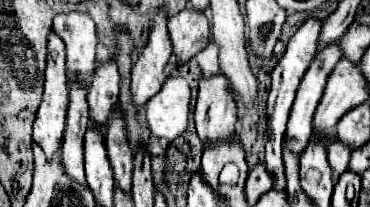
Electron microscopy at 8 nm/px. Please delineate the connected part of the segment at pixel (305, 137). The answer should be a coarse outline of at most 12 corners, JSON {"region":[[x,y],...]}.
{"region":[[339,44],[319,52],[299,84],[283,140],[301,156],[313,112],[339,62]]}

